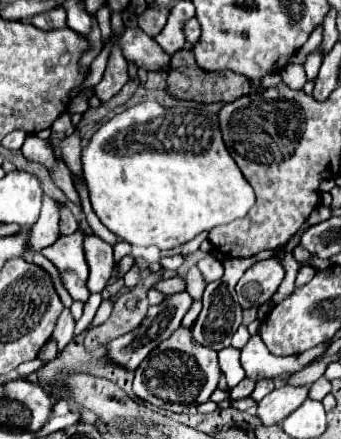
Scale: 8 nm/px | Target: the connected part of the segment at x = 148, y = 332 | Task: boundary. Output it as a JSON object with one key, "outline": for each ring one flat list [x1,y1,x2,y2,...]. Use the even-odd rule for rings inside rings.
{"outline":[[178,292,178,294,166,296,164,302,148,308,146,318,142,320,142,324,136,330,132,330,132,332,128,332,128,334,124,334,124,336,120,336,108,344,108,356,114,362,118,362,120,366,134,370,160,342,164,342,168,336,172,336,172,332,176,328,180,328,180,322,184,318,184,314,190,310,190,306,192,306,192,298,188,292]]}

